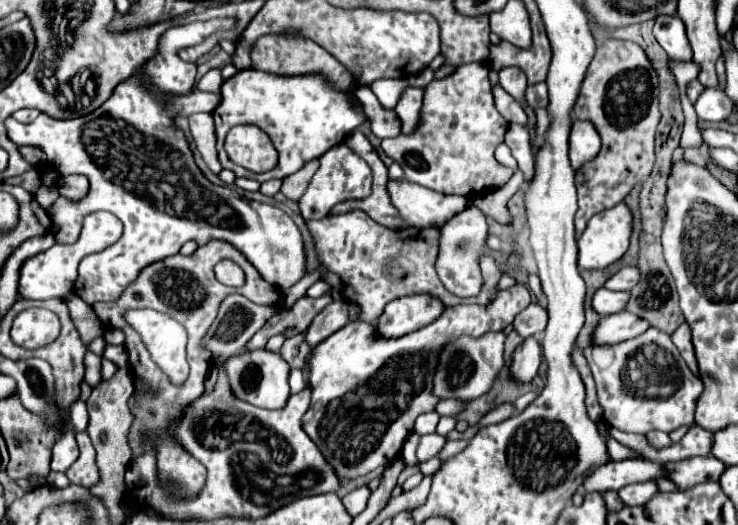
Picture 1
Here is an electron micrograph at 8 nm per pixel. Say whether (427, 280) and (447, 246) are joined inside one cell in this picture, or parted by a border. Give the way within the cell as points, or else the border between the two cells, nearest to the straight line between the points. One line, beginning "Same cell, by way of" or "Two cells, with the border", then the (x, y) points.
Two cells, with the border (439, 229), (438, 255), (435, 261), (435, 269), (442, 284), (452, 294), (459, 295), (459, 297), (476, 297), (480, 293), (483, 284)

